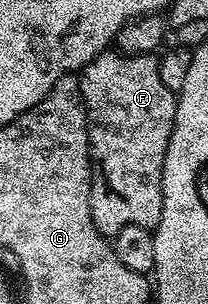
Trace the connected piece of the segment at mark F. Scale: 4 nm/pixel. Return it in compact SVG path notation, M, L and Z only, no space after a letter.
M105 51L98 54L89 65L85 65L79 74L80 90L86 107L86 119L88 120L88 156L92 158L92 190L90 191L90 215L94 219L94 227L106 238L114 238L122 227L137 225L155 230L156 224L162 219L162 171L166 159L166 147L170 143L170 135L176 118L177 94L166 87L160 78L159 60L151 53L139 53L137 57L130 57L127 53L119 51Z

